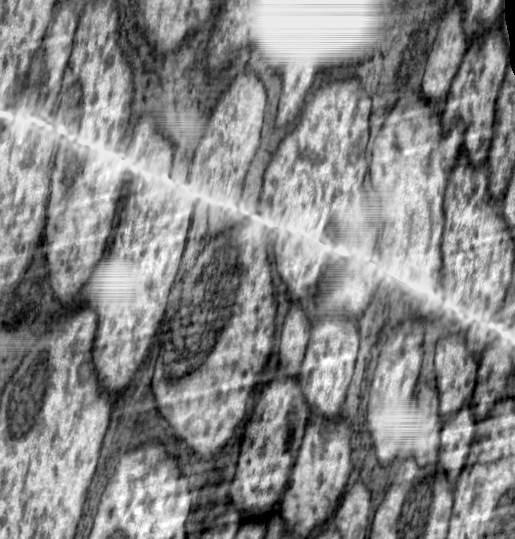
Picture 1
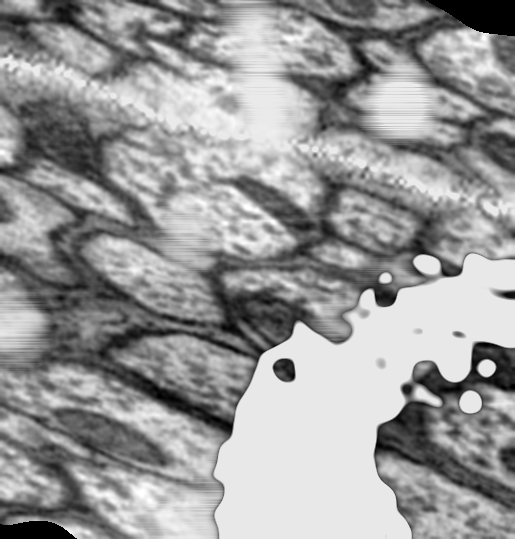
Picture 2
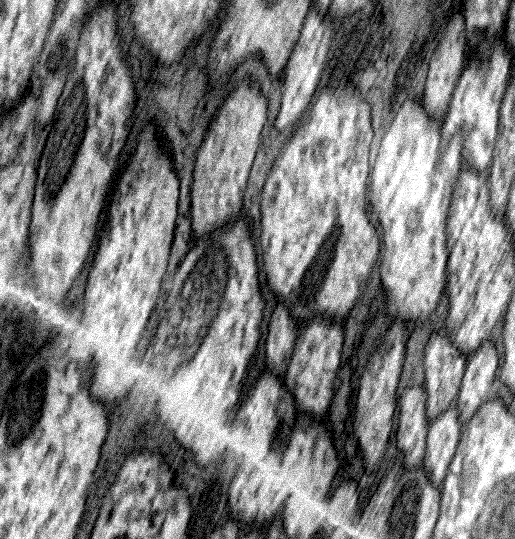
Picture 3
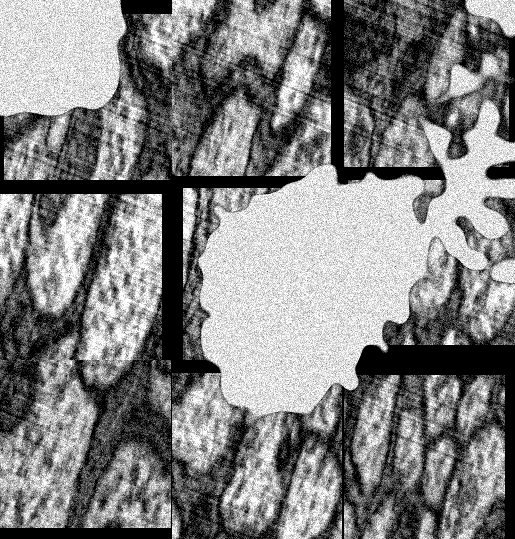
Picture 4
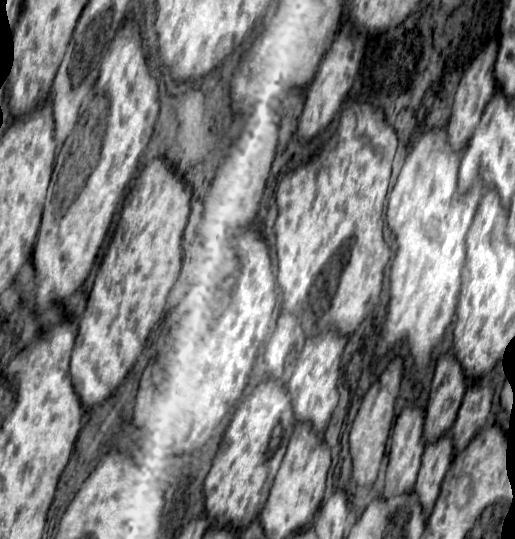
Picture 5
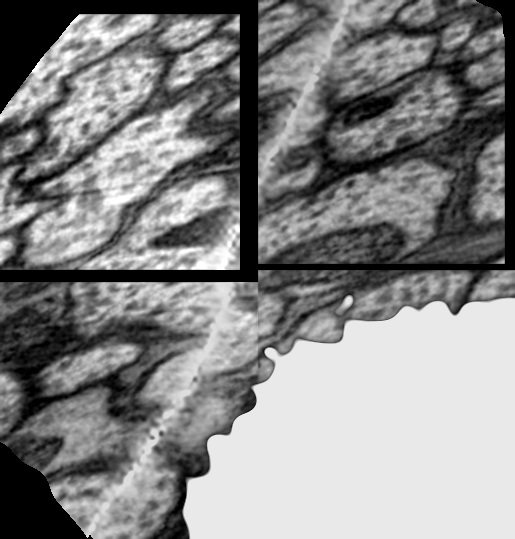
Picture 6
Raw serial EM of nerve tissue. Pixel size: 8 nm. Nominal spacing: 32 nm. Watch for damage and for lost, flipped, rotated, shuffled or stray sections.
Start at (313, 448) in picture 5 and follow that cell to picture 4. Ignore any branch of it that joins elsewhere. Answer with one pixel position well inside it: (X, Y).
(310, 505)

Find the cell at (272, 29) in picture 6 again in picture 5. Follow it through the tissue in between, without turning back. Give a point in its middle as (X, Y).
(407, 444)

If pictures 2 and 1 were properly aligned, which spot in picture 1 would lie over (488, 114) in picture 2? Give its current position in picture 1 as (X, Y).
(453, 487)

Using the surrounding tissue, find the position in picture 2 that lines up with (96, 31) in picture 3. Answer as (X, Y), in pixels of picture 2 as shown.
(12, 390)

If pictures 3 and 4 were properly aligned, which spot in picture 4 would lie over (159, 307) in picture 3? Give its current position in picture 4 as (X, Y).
(156, 324)

